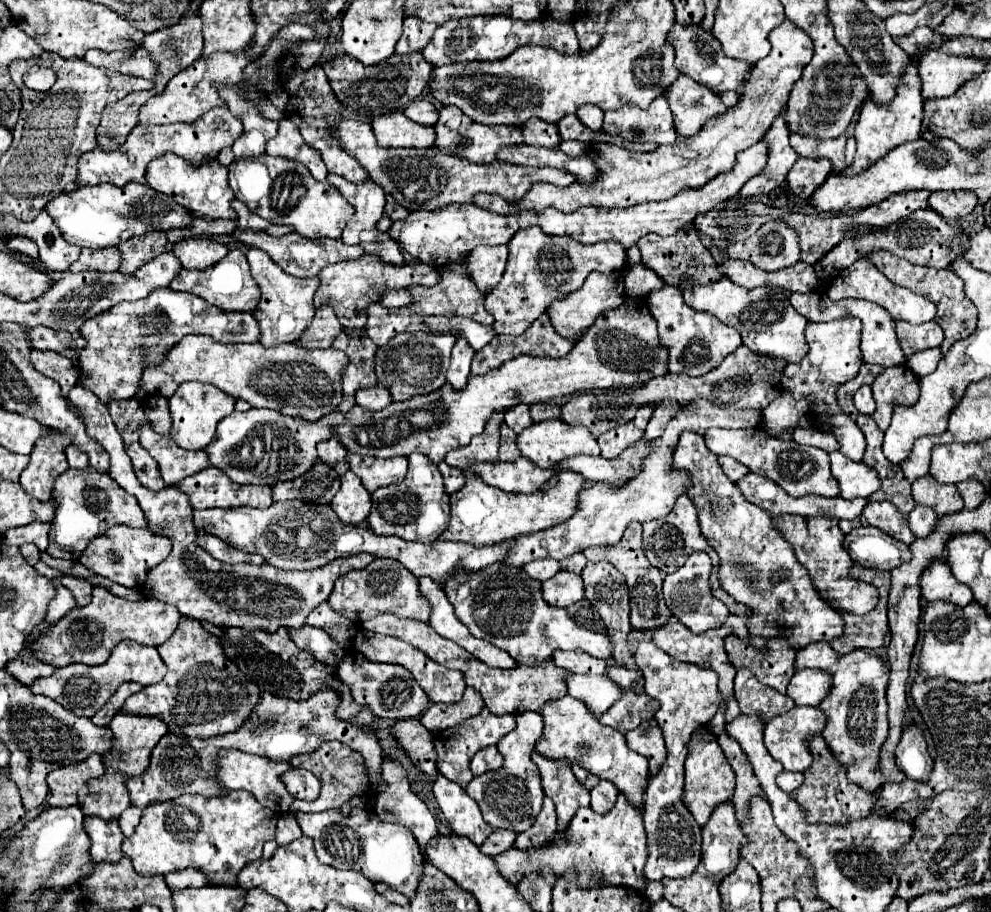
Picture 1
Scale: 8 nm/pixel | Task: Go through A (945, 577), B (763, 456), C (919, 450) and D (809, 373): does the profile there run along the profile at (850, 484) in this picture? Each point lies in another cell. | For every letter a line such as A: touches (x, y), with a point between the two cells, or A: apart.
A: apart
B: touches (834, 475)
C: apart
D: touches (849, 457)

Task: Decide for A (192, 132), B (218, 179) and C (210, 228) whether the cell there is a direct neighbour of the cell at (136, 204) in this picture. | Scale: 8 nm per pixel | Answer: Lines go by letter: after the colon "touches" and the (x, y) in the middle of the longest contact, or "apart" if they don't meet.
A: touches (112, 184)
B: touches (171, 198)
C: touches (183, 227)

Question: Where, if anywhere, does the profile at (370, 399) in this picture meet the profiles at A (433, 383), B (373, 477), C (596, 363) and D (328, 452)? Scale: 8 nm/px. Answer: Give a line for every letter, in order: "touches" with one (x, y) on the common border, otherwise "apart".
A: touches (386, 389)
B: apart
C: touches (372, 409)
D: apart

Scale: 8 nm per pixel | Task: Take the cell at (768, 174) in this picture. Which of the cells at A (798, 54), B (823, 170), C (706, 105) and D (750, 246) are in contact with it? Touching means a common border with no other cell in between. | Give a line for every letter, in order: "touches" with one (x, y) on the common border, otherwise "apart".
A: touches (772, 124)
B: touches (790, 170)
C: apart
D: apart

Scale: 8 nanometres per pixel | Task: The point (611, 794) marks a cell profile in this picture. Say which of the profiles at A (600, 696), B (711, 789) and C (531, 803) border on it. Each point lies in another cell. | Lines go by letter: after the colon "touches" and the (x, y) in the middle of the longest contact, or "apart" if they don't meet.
A: apart
B: apart
C: apart

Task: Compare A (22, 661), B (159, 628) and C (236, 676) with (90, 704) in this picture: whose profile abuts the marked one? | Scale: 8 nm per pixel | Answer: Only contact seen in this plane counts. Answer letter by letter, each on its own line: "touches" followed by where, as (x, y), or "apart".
A: touches (42, 677)
B: touches (109, 655)
C: touches (166, 668)

